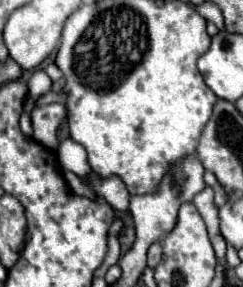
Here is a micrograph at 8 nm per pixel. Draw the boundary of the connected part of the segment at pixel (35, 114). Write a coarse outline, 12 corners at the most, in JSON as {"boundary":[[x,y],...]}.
{"boundary":[[62,104],[30,112],[34,138],[58,148],[56,128],[66,116]]}

